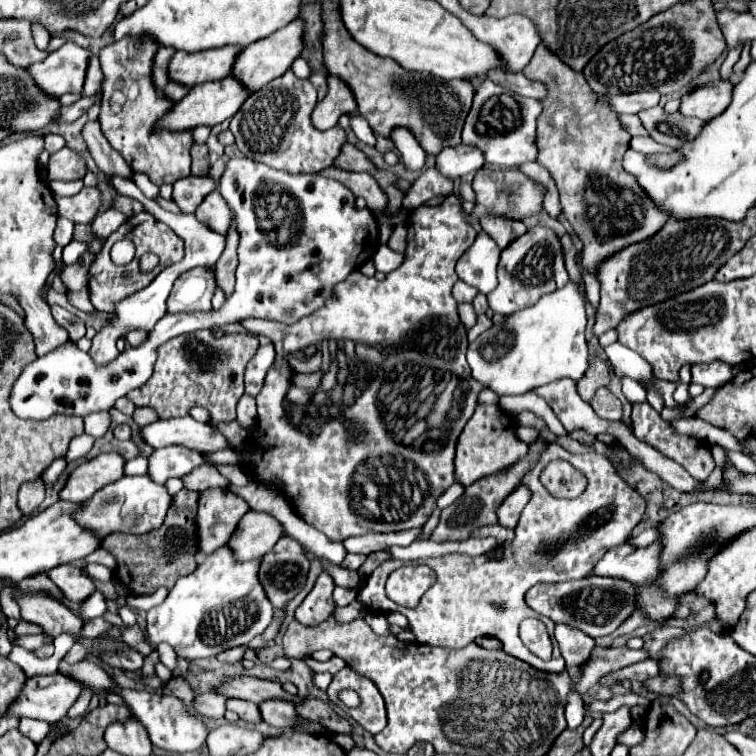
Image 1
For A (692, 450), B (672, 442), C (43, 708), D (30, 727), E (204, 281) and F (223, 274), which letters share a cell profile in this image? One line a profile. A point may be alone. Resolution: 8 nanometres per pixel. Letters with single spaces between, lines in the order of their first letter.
A B
C
D
E
F

